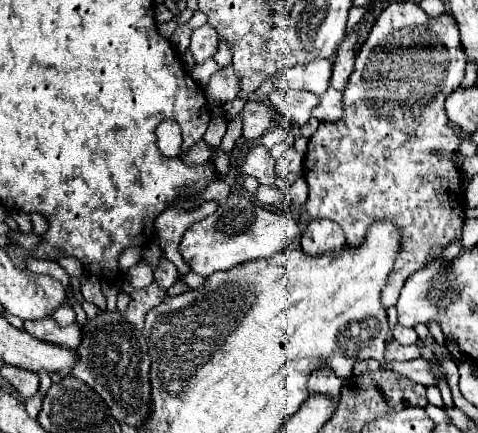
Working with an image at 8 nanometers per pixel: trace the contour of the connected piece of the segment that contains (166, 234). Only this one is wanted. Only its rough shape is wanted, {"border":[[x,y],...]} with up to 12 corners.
{"border":[[207,201],[193,211],[165,209],[157,221],[157,241],[180,275],[191,270],[179,243],[183,231],[219,207]]}

